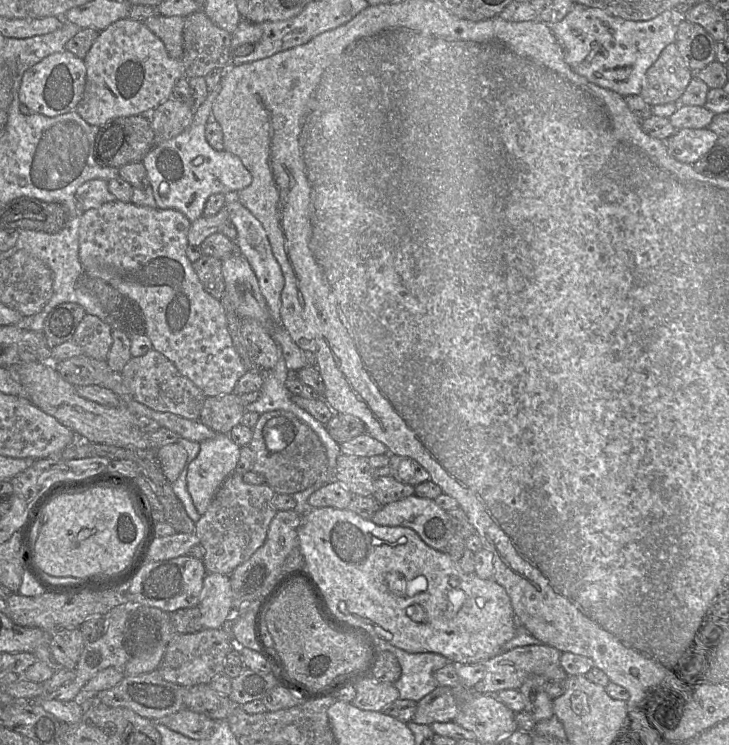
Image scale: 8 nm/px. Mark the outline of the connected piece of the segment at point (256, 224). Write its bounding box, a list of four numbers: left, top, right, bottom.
[225,195,284,325]

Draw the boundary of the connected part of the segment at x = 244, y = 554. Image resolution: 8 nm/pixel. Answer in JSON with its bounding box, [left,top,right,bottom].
[195,472,277,575]

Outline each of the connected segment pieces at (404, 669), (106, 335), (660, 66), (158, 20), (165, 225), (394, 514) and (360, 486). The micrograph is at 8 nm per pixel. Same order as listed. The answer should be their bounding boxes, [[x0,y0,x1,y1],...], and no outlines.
[[375,641,455,703],[70,314,113,361],[639,43,693,106],[143,15,183,59],[79,200,247,397],[371,495,454,550],[335,454,375,496]]

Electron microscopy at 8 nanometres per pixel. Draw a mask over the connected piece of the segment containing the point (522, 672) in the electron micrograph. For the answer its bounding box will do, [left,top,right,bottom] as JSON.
[473,644,568,694]

